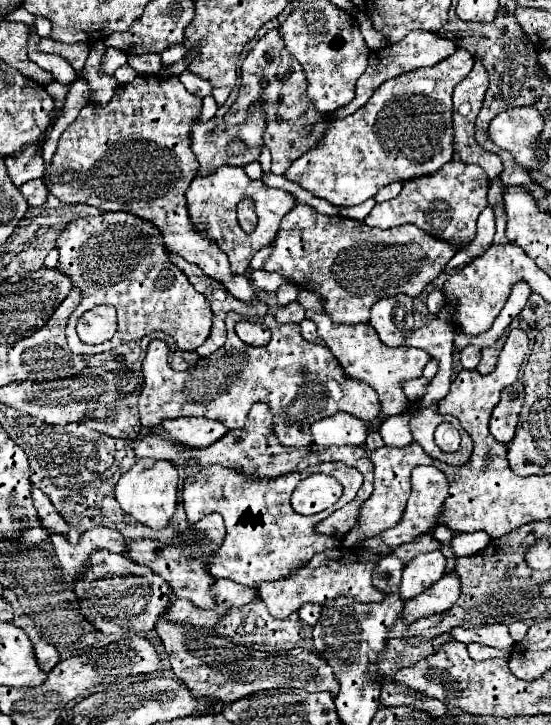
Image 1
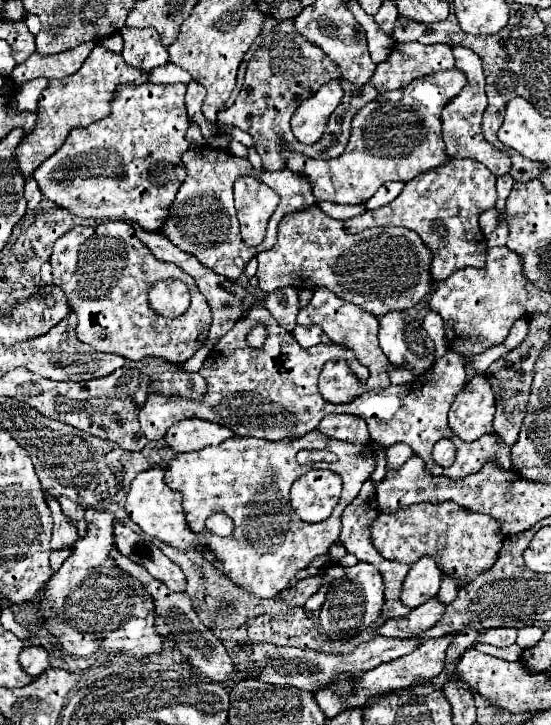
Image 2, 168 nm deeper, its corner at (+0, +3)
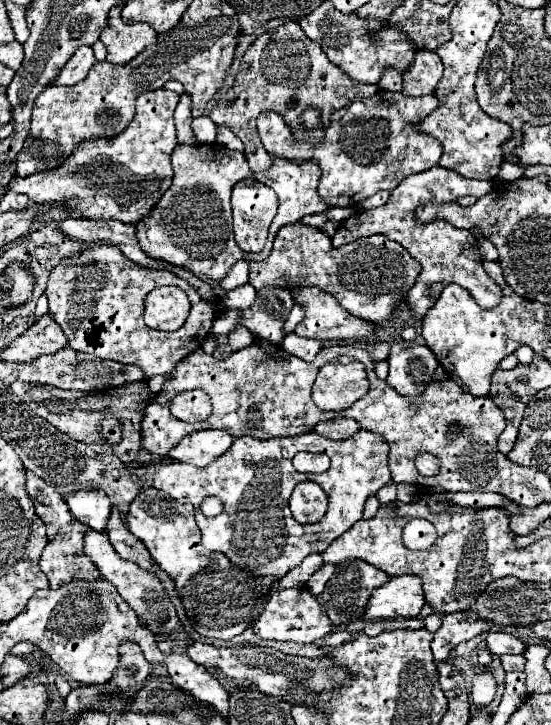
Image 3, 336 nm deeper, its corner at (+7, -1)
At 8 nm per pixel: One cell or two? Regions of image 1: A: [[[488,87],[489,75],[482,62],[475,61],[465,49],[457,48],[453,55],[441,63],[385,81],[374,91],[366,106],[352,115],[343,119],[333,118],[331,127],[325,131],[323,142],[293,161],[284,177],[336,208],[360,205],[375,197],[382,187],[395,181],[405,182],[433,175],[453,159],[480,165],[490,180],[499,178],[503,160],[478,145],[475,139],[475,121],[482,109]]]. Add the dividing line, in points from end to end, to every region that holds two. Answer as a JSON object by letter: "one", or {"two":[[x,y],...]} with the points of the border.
{"A":{"two":[[476,61],[452,91],[451,126],[454,158]]}}

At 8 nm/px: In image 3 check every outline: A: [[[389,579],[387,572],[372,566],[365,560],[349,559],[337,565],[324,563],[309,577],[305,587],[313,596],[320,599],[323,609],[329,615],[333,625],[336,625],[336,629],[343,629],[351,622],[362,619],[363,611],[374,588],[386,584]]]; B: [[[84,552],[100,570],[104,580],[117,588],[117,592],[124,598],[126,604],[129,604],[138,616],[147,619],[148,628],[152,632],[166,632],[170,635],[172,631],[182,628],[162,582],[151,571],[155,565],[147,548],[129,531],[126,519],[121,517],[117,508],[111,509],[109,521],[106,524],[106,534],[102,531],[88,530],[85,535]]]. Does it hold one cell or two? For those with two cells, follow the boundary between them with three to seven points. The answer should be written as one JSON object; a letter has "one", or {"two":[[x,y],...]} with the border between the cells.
{"A":{"two":[[335,565],[323,589],[317,596]]},"B":{"two":[[106,534],[114,550],[123,559],[133,561],[139,567],[150,571]]}}

